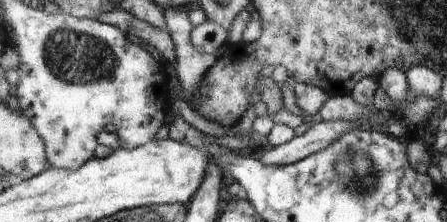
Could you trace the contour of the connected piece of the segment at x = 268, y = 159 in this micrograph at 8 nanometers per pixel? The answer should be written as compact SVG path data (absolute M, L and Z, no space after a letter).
M319 121L311 122L309 131L305 131L300 137L291 139L284 145L267 149L261 155L259 162L267 166L287 166L306 159L325 147L344 132L351 129L354 122L342 121Z

